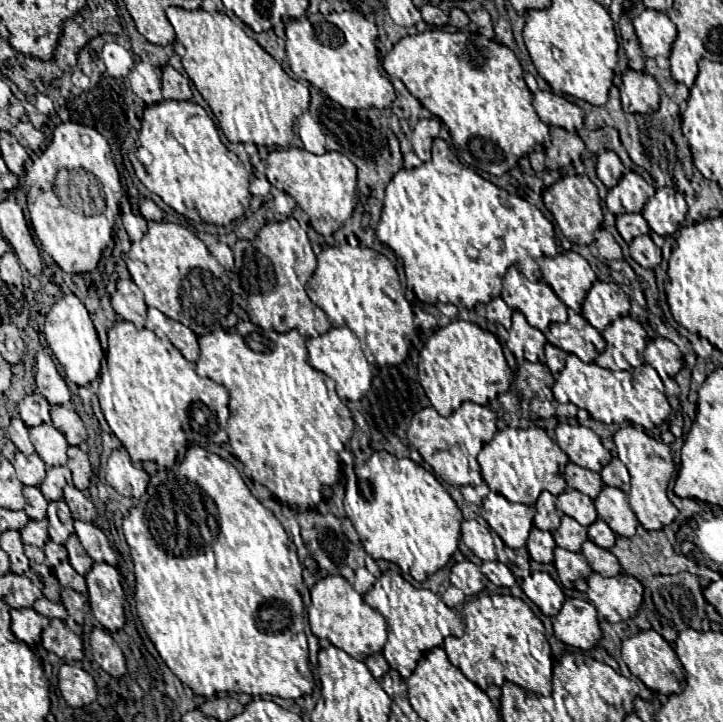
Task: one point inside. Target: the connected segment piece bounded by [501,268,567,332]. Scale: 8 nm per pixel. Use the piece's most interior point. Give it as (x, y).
(536, 301)

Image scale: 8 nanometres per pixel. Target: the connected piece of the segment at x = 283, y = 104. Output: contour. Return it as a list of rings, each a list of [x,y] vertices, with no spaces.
[[[169,6],[167,18],[175,28],[177,40],[185,46],[183,68],[187,76],[193,80],[195,88],[215,114],[223,134],[229,142],[255,142],[257,146],[279,146],[287,148],[293,140],[293,124],[295,120],[309,108],[309,88],[301,82],[293,80],[285,74],[285,70],[275,62],[271,54],[267,54],[253,38],[249,38],[241,26],[237,26],[227,14],[215,12],[209,14],[205,10],[183,10],[177,6]]]

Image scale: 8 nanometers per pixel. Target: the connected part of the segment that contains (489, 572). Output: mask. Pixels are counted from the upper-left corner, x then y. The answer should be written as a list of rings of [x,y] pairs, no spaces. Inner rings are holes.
[[[497,560],[483,562],[481,572],[483,572],[493,584],[497,584],[497,586],[501,586],[501,588],[511,588],[511,586],[516,583],[515,576],[511,574],[511,570]]]

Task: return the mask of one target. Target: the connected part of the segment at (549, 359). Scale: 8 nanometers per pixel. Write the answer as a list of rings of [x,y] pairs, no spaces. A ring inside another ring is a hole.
[[[551,344],[545,346],[545,364],[553,372],[553,376],[557,376],[563,370],[565,358],[567,358],[567,352],[565,350],[561,350],[557,346],[551,346]]]

